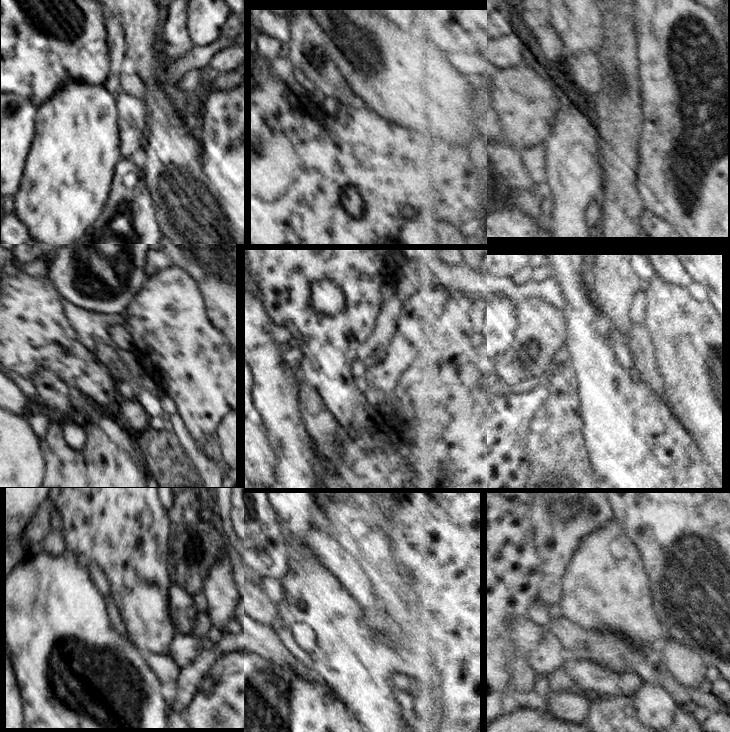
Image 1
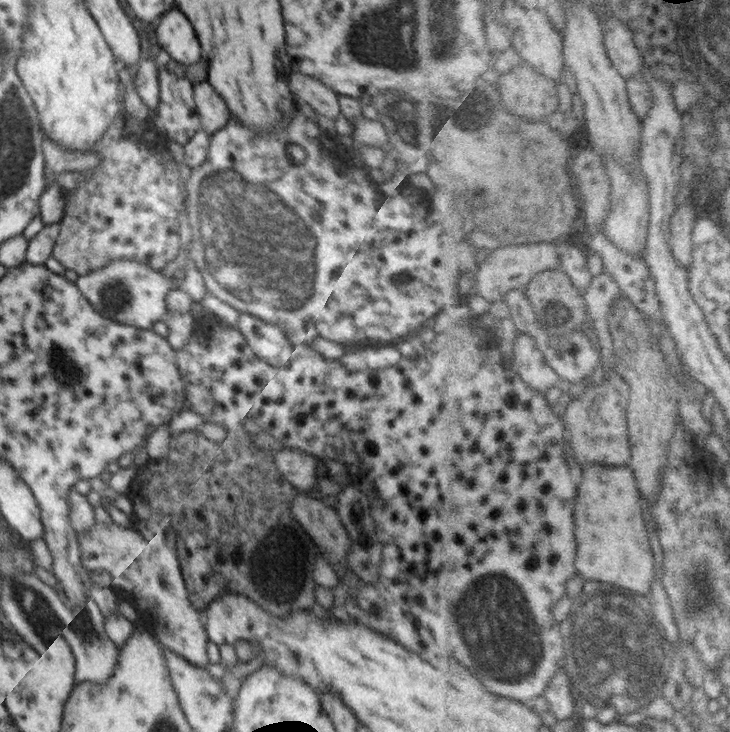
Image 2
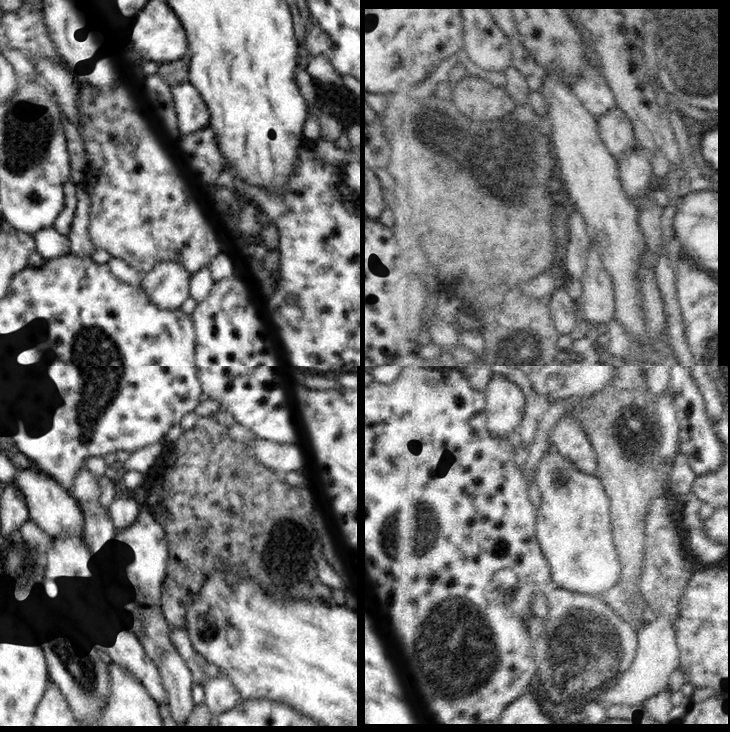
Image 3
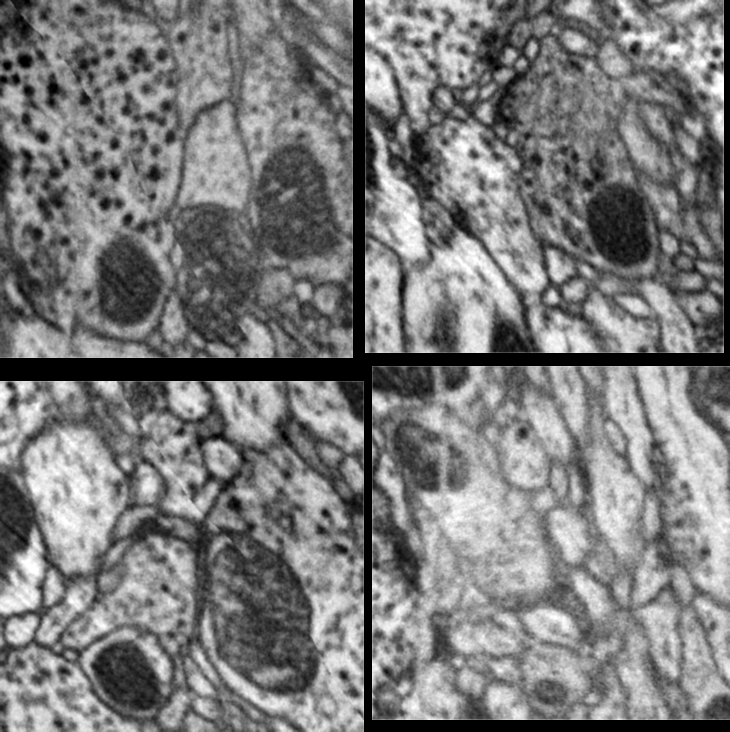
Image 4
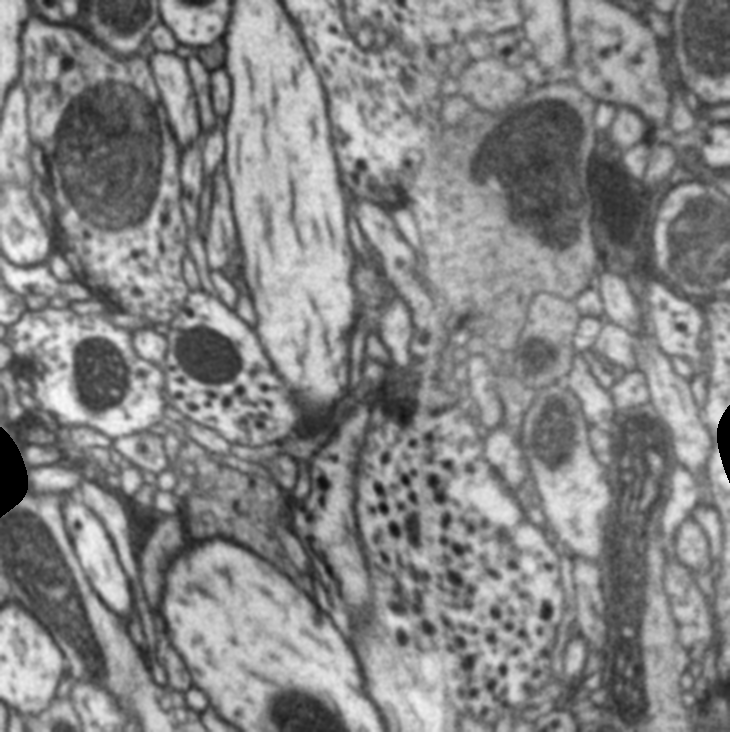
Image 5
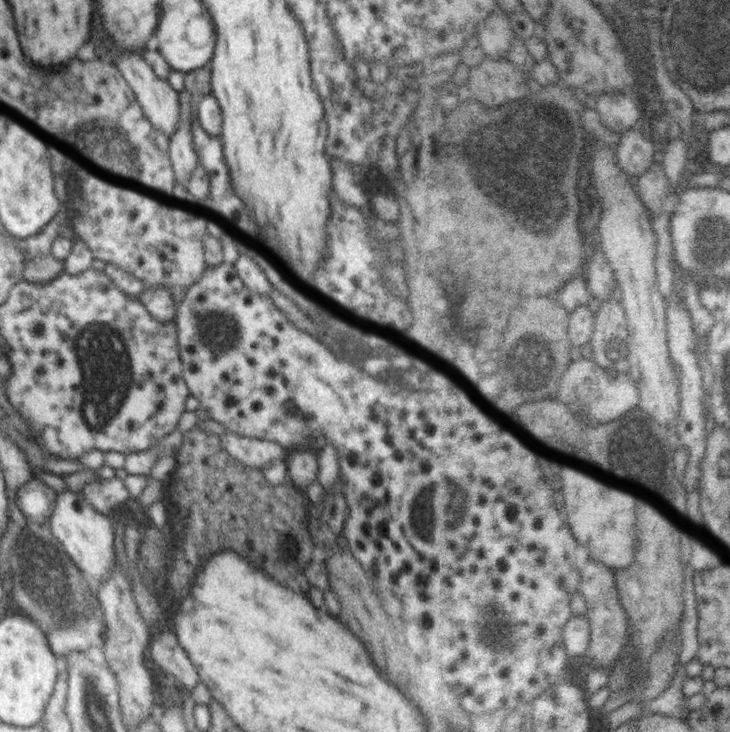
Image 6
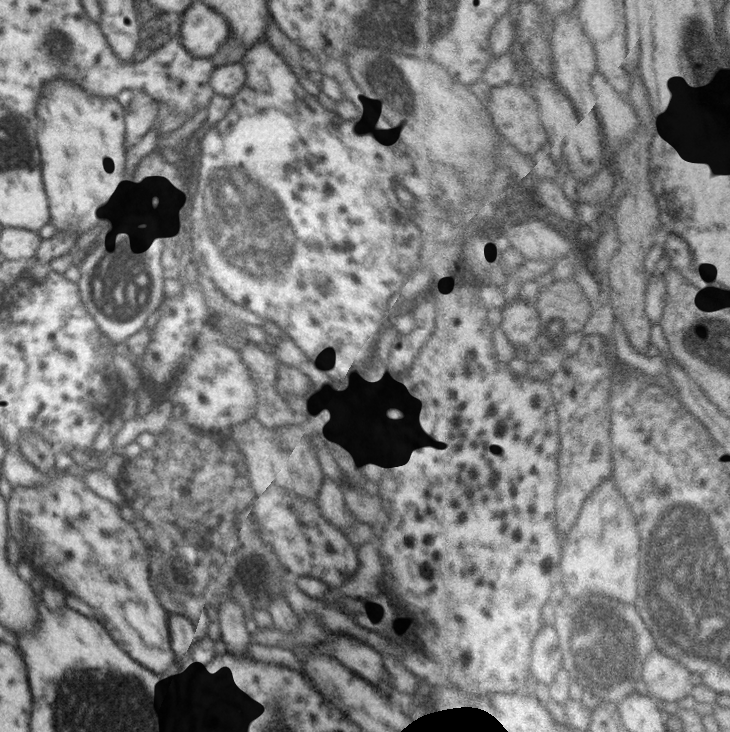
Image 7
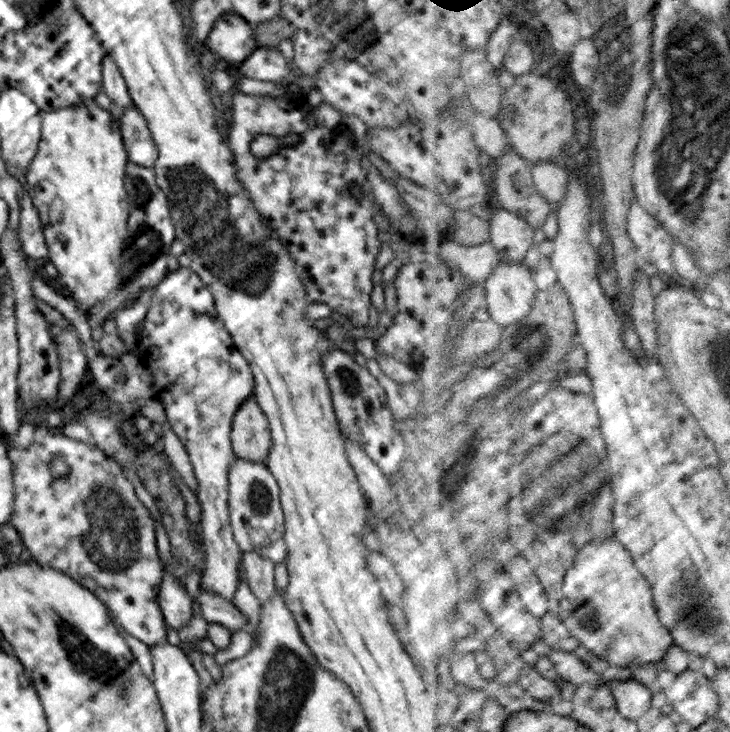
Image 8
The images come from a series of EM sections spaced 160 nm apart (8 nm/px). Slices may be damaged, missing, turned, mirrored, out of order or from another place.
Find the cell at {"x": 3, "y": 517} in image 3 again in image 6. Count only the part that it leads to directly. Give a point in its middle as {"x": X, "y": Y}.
{"x": 36, "y": 501}

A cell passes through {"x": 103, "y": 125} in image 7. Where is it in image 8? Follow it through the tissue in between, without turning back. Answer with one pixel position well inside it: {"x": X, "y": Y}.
{"x": 77, "y": 181}

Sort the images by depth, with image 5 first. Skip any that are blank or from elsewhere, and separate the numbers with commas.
5, 6, 3, 2, 4, 7, 1, 8

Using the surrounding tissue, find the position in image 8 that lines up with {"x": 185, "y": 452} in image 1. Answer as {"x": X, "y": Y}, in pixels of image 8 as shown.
{"x": 191, "y": 468}

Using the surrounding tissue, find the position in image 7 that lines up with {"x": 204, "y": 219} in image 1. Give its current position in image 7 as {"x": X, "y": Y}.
{"x": 207, "y": 222}

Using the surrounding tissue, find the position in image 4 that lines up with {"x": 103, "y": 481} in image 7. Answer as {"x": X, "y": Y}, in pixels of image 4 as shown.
{"x": 488, "y": 103}

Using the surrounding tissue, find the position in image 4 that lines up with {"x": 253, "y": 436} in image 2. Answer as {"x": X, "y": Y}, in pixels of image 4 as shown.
{"x": 596, "y": 74}

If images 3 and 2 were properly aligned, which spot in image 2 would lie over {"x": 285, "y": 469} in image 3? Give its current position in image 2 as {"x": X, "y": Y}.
{"x": 281, "y": 473}

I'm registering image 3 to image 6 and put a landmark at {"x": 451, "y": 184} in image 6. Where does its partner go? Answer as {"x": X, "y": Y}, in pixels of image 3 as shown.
{"x": 431, "y": 188}

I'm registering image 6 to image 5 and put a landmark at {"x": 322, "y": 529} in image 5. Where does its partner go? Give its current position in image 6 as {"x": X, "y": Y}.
{"x": 330, "y": 521}

